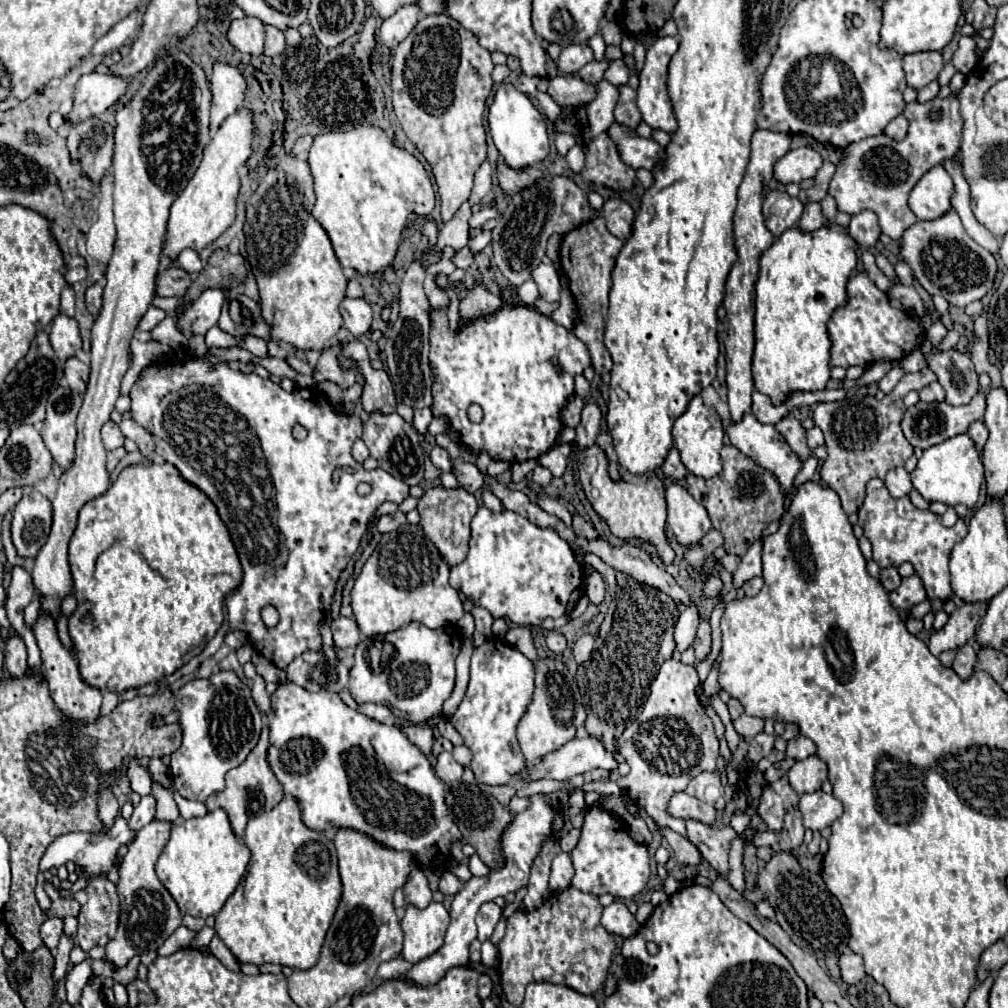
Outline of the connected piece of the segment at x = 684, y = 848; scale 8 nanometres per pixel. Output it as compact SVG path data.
M658 826L658 830L660 830L660 834L666 838L666 842L670 844L670 848L674 850L674 858L670 858L665 865L667 870L672 870L676 862L680 862L680 864L690 864L690 866L700 864L702 856L700 856L700 852L698 852L698 848L696 848L688 838L680 836L678 832L670 832L670 828Z

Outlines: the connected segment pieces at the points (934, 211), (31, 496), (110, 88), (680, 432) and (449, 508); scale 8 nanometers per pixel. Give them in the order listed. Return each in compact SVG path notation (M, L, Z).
M938 164L926 172L908 196L908 206L918 220L934 220L950 210L952 196L952 178Z
M38 490L22 496L14 508L12 542L20 556L32 558L48 540L52 526L52 504Z
M84 74L74 90L74 106L66 114L70 126L106 112L124 94L128 80L112 74Z
M694 396L690 400L690 404L686 406L684 414L676 418L672 436L674 436L674 446L680 452L680 460L690 474L700 476L700 478L712 478L712 476L720 474L720 470L722 470L720 448L722 448L722 438L724 438L722 418L718 416L718 412L714 408L704 406L700 396Z
M434 486L434 488L424 492L424 496L418 500L416 510L420 514L420 524L422 524L424 534L434 542L434 546L438 548L438 552L442 554L446 564L450 568L460 564L466 558L466 552L468 552L470 520L478 510L476 496L466 492L464 488L448 490L448 488L442 488L442 486Z

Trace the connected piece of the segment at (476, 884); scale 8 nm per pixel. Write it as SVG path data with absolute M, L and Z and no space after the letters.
M544 794L530 796L530 806L524 812L514 814L512 822L504 828L504 834L500 836L500 850L504 854L504 866L490 870L488 876L480 876L480 878L472 876L468 882L464 882L464 886L454 894L454 900L450 906L450 928L446 930L446 942L442 944L442 948L438 952L420 960L418 964L414 964L408 974L402 974L402 978L410 978L412 982L416 982L420 986L428 986L428 984L436 984L446 974L448 968L468 964L468 946L476 938L474 918L476 918L478 908L484 902L494 900L496 896L506 896L508 892L518 892L524 884L528 884L530 866L532 866L534 858L538 856L546 838L552 838L552 822L556 816L558 816L558 810L550 802L544 800Z

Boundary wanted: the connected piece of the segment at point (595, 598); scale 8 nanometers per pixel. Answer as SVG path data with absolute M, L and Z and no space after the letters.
M594 570L592 574L588 574L588 576L584 578L584 584L582 584L582 586L586 588L586 594L588 594L590 602L600 604L600 602L604 600L604 594L606 594L606 584L604 584L602 574L600 574L598 570Z

